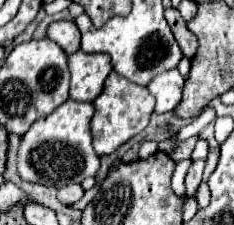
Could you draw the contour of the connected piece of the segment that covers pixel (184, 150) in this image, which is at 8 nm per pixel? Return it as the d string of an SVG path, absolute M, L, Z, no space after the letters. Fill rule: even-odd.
M192 136L192 138L184 140L182 144L178 144L178 148L170 154L170 158L172 158L174 162L180 162L180 160L190 158L190 154L192 154L192 150L194 150L194 144L196 144L196 140L198 140L198 136Z

